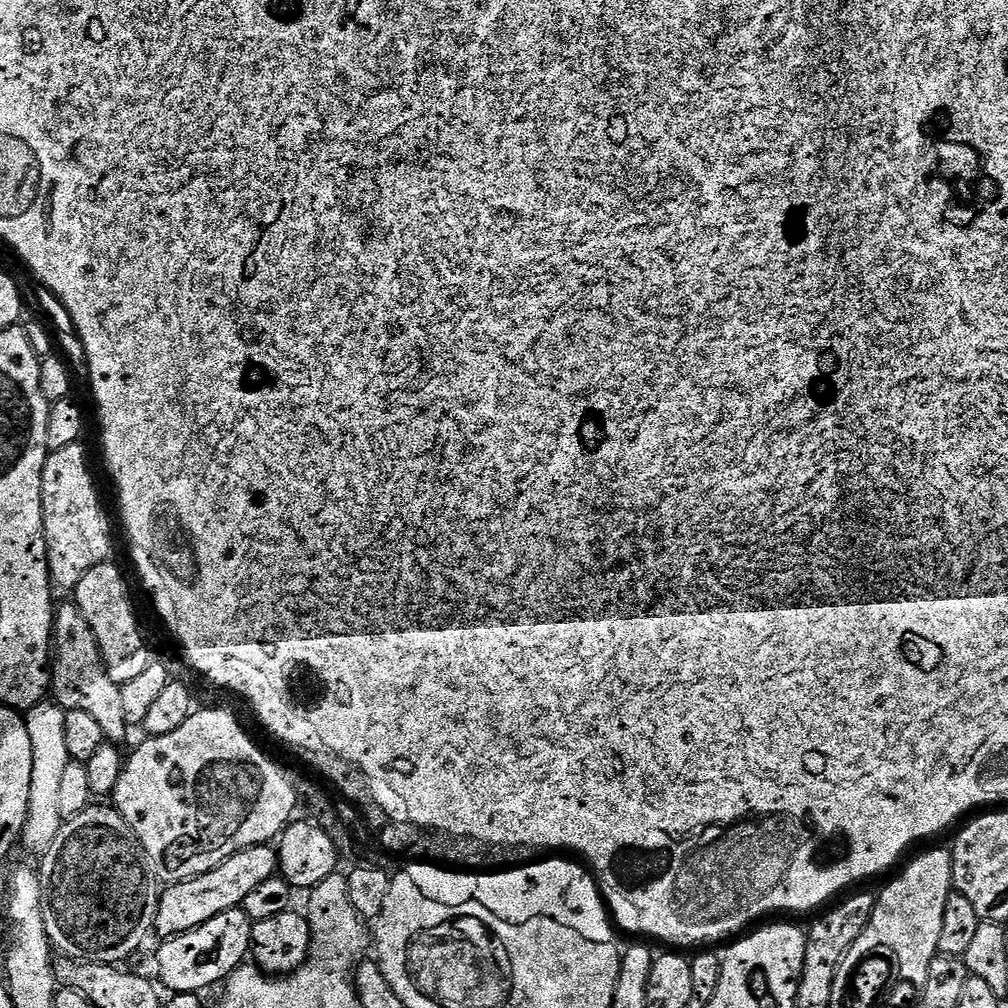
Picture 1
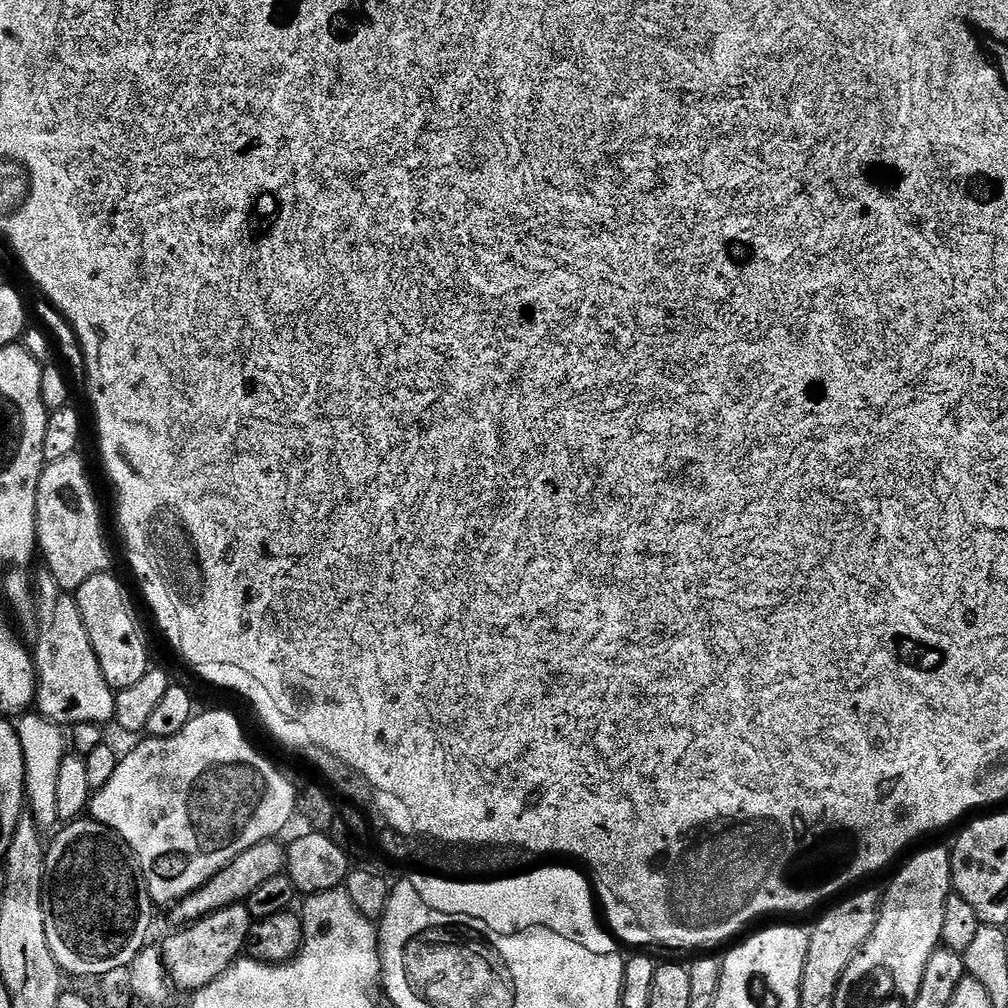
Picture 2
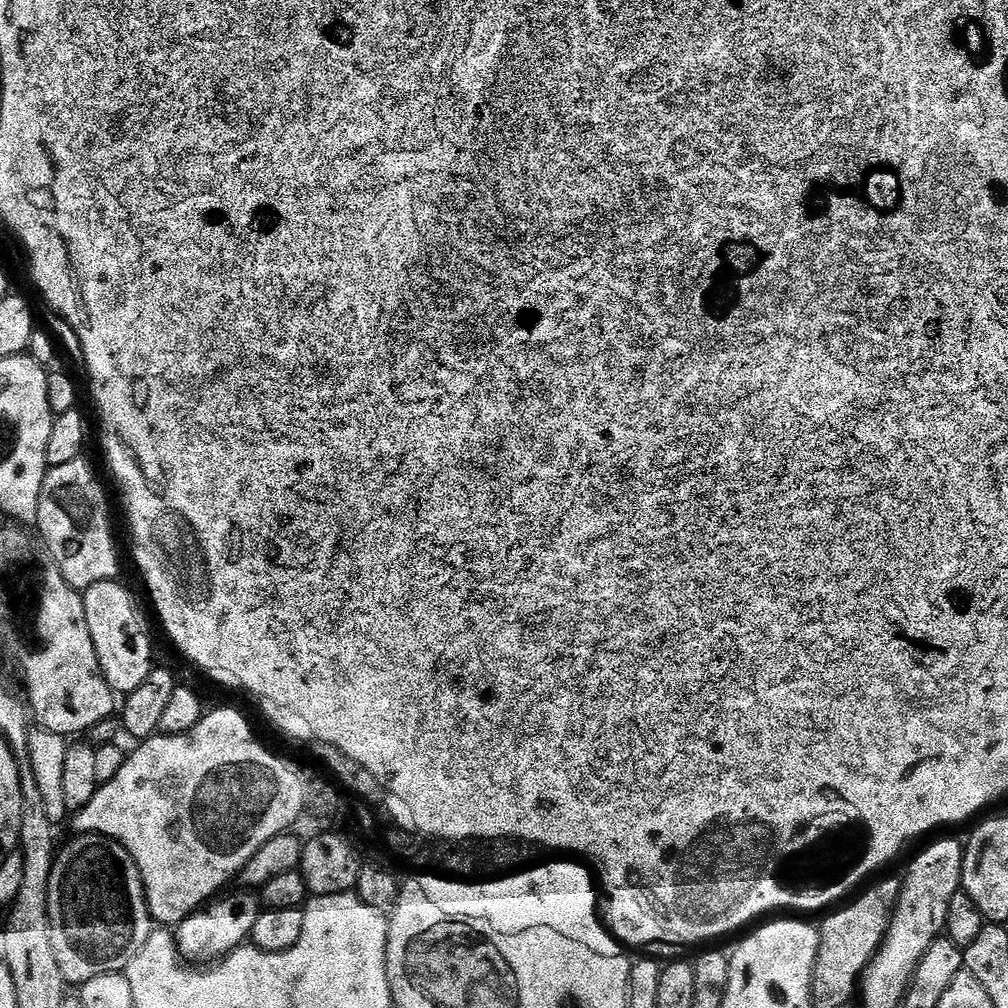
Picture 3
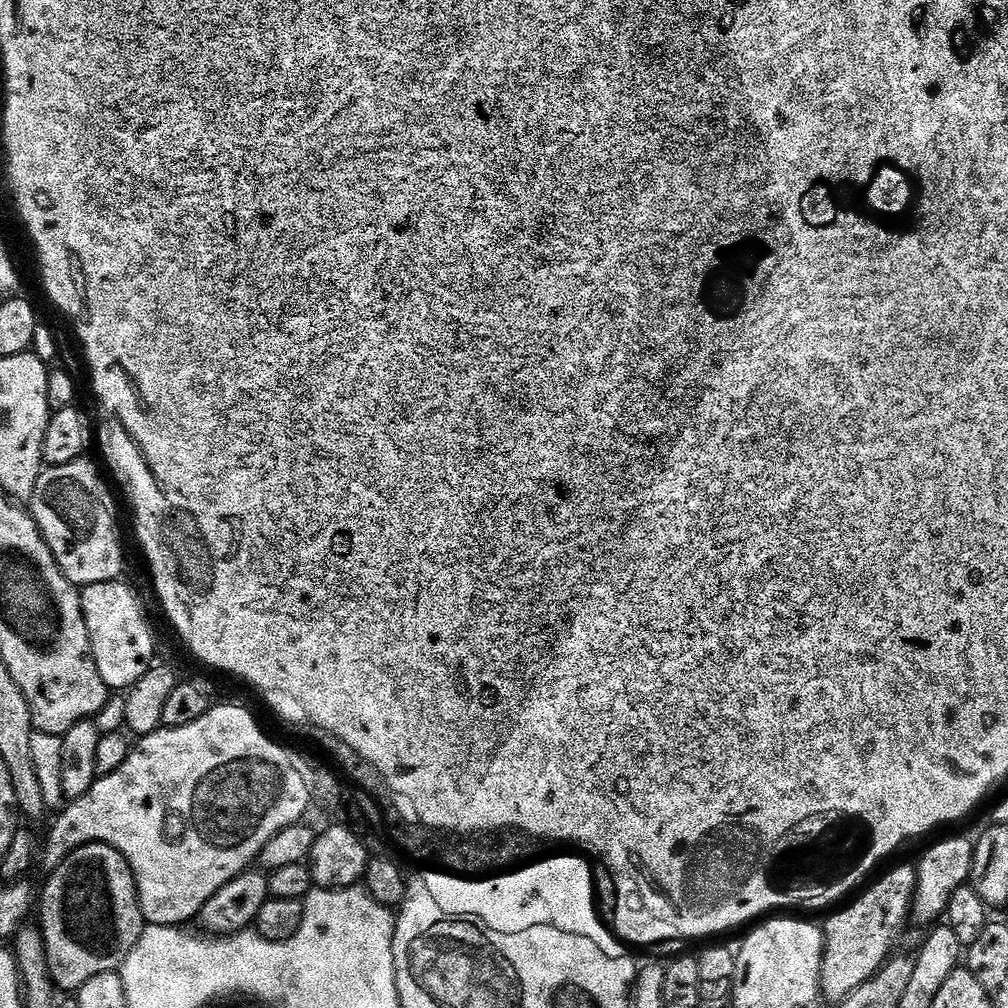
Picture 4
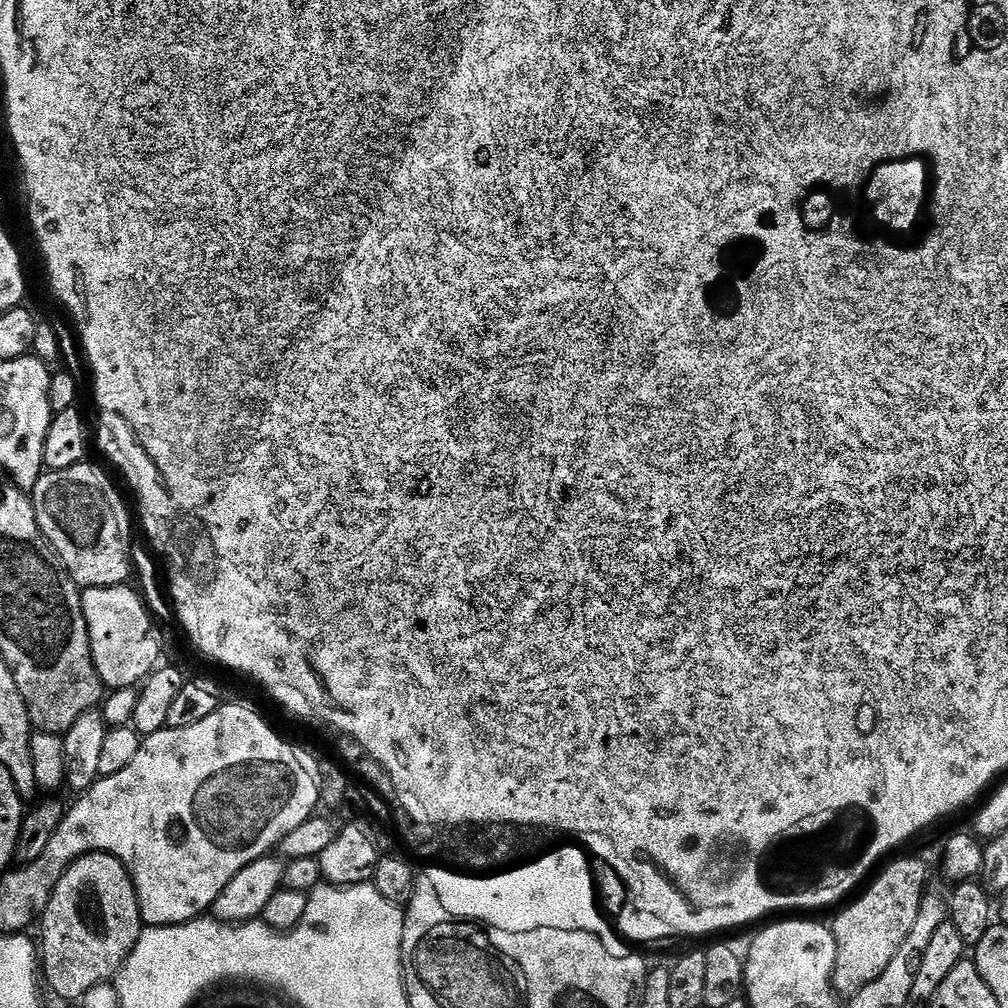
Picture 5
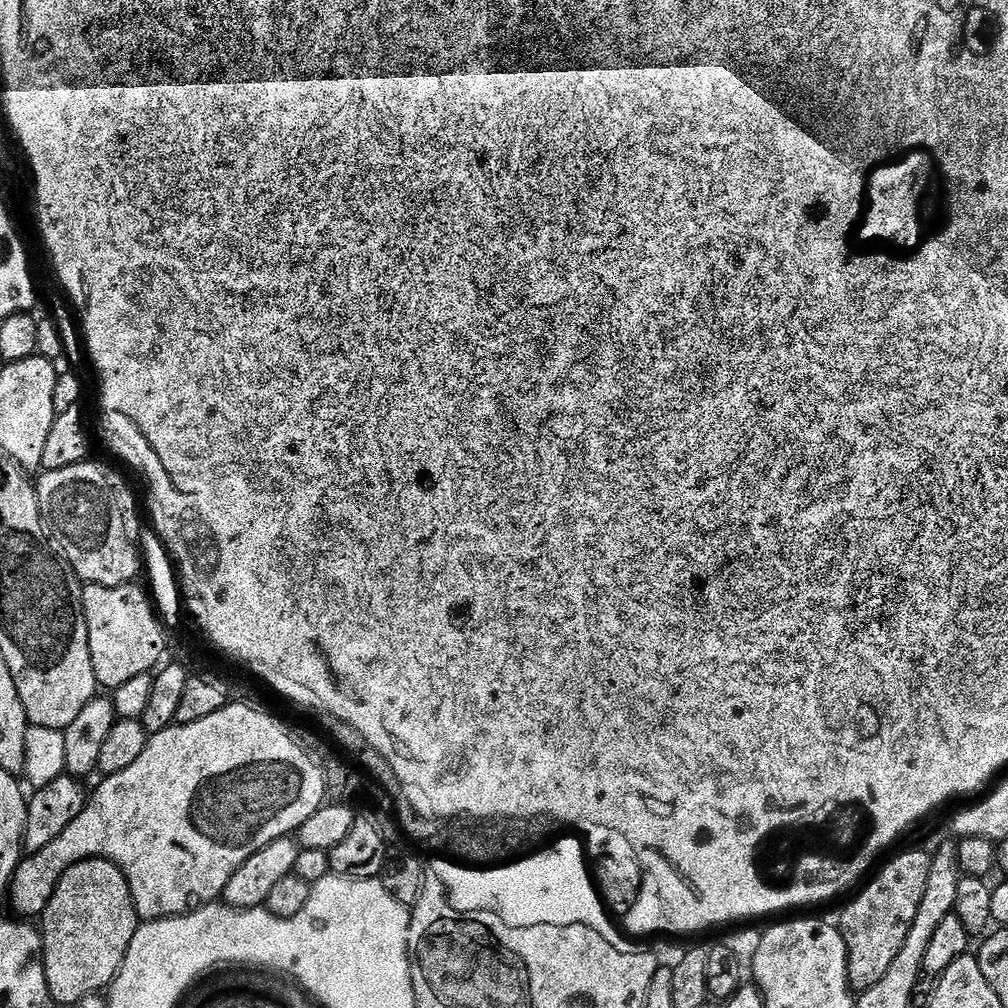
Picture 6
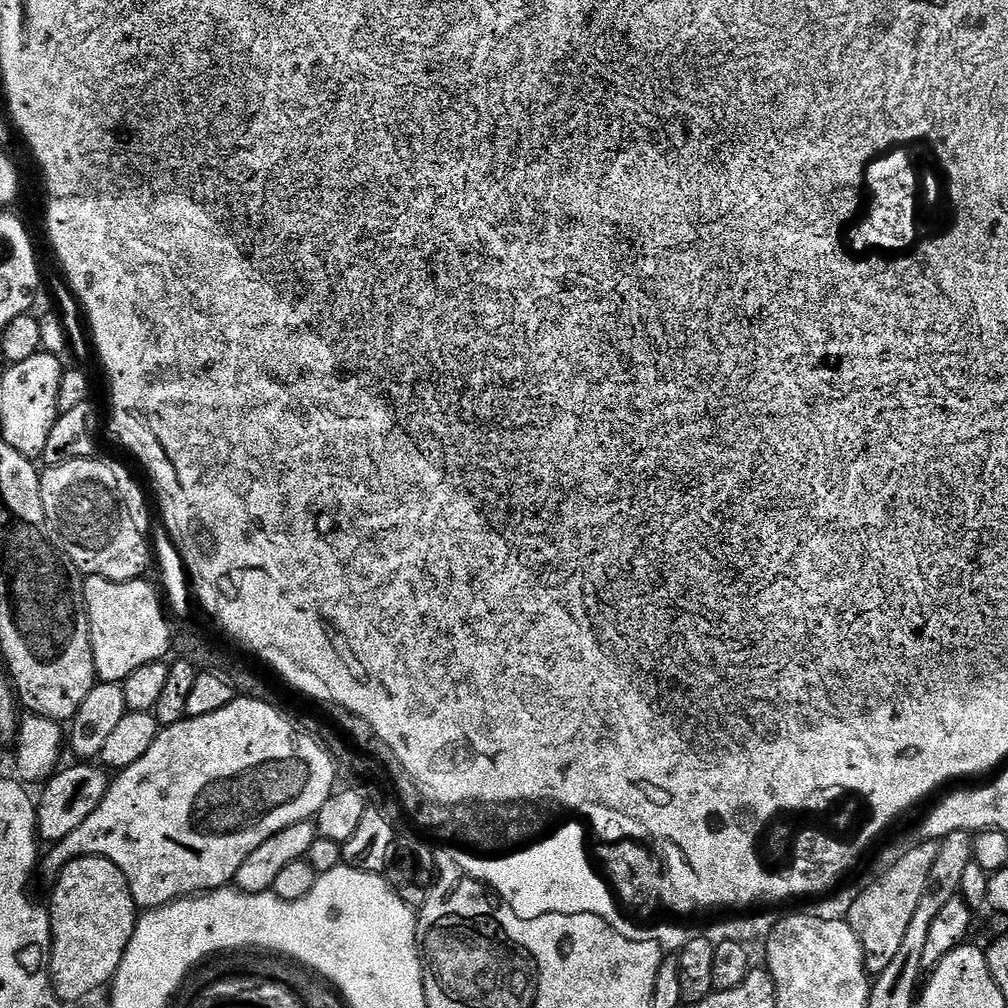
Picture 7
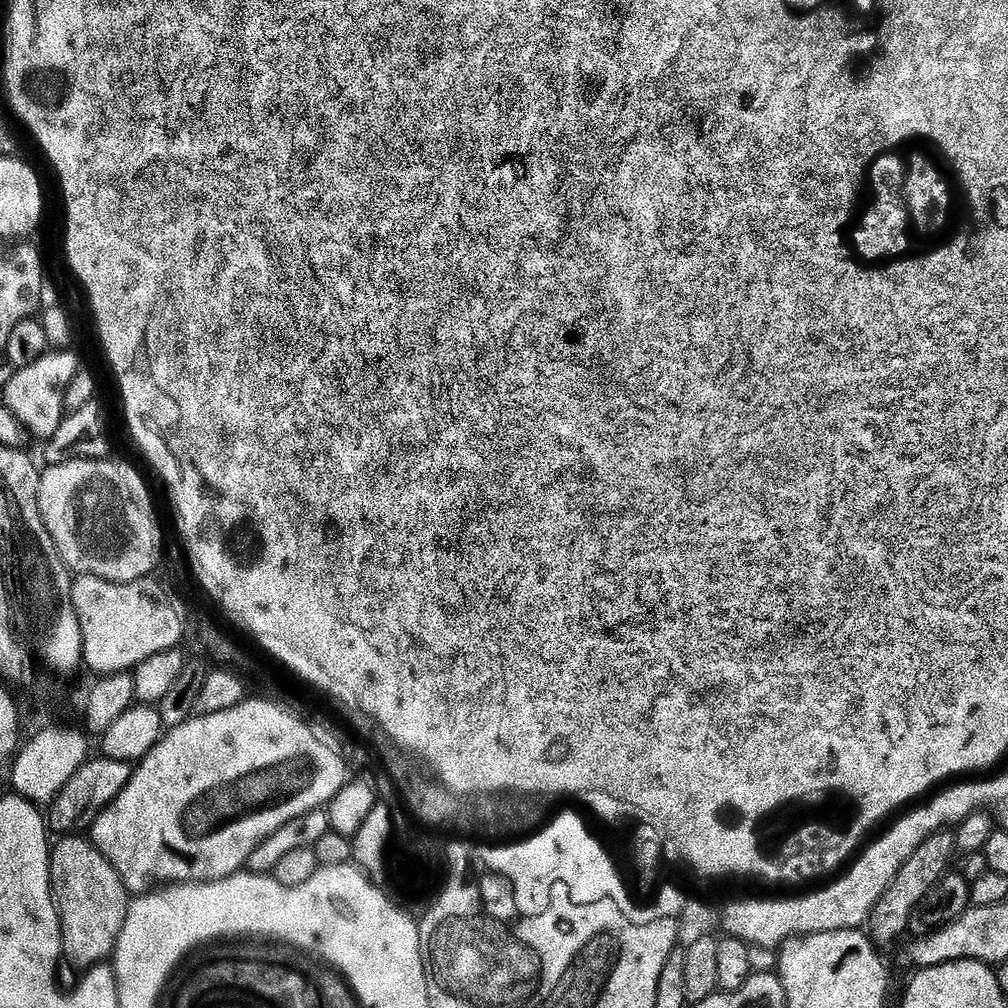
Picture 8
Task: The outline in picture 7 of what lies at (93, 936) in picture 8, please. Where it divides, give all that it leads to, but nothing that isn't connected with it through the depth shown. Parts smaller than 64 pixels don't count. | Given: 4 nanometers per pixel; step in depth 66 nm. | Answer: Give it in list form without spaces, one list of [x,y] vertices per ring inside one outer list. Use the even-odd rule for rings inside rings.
[[[80,856],[72,860],[55,877],[56,889],[52,892],[50,915],[52,918],[52,988],[61,1002],[80,1000],[113,979],[126,954],[126,946],[136,929],[138,909],[130,894],[130,886],[114,866],[101,856]]]

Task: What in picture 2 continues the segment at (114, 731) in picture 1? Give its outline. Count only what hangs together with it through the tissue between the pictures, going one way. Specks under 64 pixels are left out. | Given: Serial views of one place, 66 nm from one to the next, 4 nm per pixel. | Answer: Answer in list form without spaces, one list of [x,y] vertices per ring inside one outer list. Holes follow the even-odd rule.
[[[20,576],[10,577],[4,588],[8,591],[9,600],[18,607],[17,614],[28,619],[28,628],[36,635],[36,648],[34,646],[31,649],[31,655],[37,678],[34,704],[39,715],[63,725],[64,704],[68,704],[69,725],[107,725],[107,720],[109,723],[116,715],[116,692],[102,674],[98,654],[94,654],[90,634],[86,634],[86,622],[82,622],[82,614],[75,599],[71,595],[51,590],[42,593],[33,604],[28,604],[26,592],[32,586]]]

